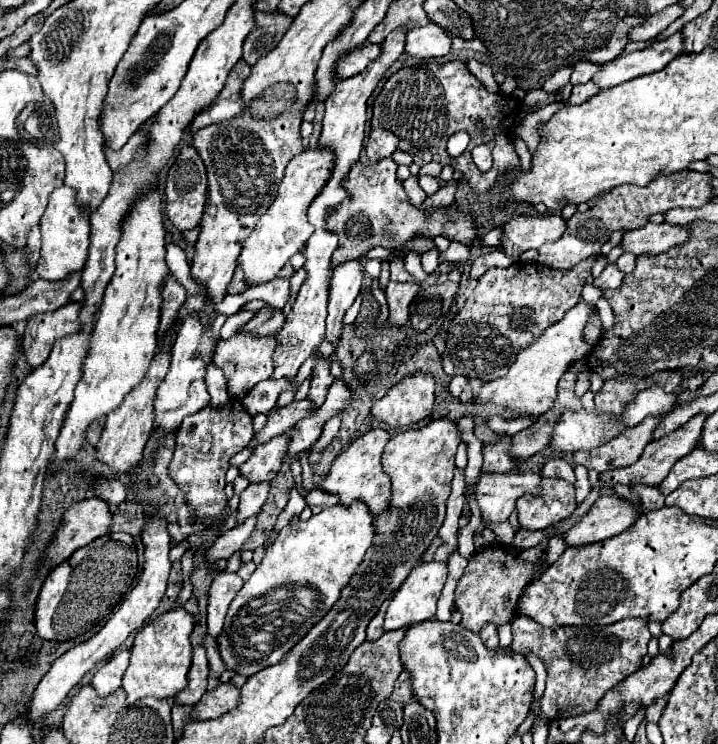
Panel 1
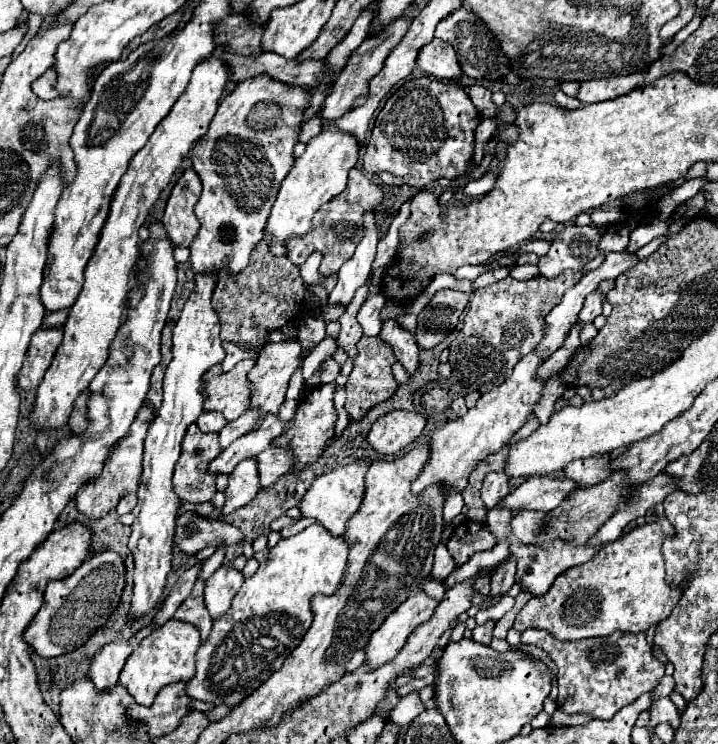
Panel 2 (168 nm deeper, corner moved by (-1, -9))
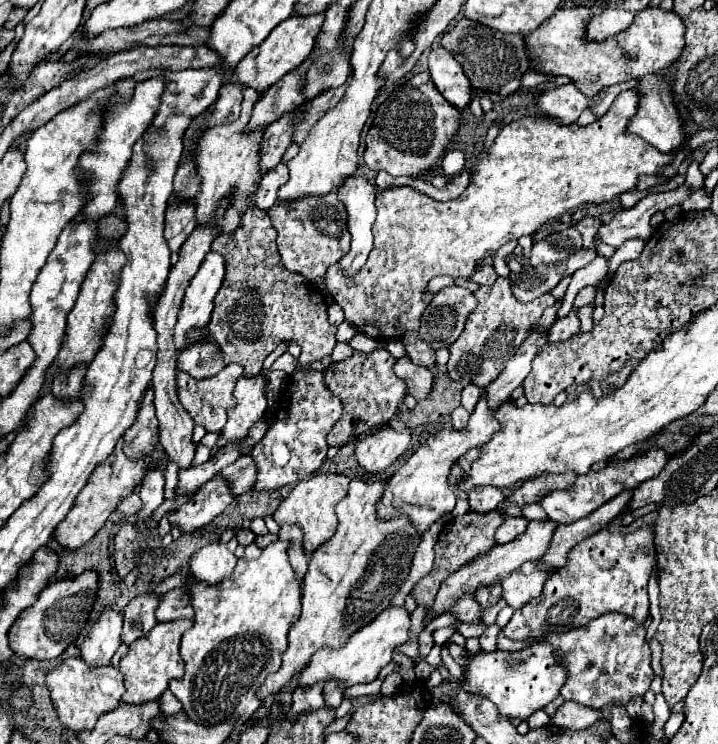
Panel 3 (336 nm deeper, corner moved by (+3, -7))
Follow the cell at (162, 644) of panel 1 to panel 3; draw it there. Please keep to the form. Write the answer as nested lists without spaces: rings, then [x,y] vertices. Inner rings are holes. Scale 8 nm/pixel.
[[[180,619],[180,621],[170,621],[170,623],[158,623],[148,635],[136,639],[128,653],[120,659],[120,671],[124,675],[124,685],[126,693],[122,695],[124,703],[146,703],[152,699],[158,699],[166,689],[170,679],[182,679],[184,675],[184,661],[180,659],[180,639],[182,633],[188,631],[194,623],[190,619]]]

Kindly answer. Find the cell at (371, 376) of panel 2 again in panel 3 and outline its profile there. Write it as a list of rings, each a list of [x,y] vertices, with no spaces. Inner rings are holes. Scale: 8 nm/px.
[[[374,349],[372,353],[354,351],[348,359],[332,363],[326,369],[324,375],[326,385],[344,405],[342,417],[328,435],[328,445],[344,445],[356,439],[358,435],[368,433],[370,429],[382,423],[388,423],[396,415],[398,405],[406,393],[406,383],[402,383],[402,379],[394,375],[392,371],[394,361],[396,359],[386,349]]]

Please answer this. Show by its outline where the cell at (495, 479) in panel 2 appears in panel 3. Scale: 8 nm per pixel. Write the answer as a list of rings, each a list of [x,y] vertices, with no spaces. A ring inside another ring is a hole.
[[[474,487],[474,491],[468,493],[470,509],[476,513],[494,511],[502,499],[504,499],[504,493],[496,487]]]

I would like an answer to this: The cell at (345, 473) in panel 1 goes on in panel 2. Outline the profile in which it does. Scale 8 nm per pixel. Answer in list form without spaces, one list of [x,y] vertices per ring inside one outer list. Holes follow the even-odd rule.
[[[354,461],[350,465],[338,467],[334,471],[328,471],[312,481],[308,491],[304,493],[298,509],[302,517],[316,517],[316,521],[334,537],[340,537],[344,533],[346,521],[358,511],[358,505],[362,503],[362,489],[364,489],[364,475],[370,467],[368,461]]]

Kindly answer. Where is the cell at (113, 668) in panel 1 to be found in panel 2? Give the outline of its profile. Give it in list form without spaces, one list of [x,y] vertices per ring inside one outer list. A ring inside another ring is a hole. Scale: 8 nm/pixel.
[[[114,639],[110,643],[106,643],[94,657],[90,663],[90,679],[94,681],[96,689],[108,689],[112,685],[118,683],[118,675],[128,659],[128,655],[132,653],[132,643],[130,641],[122,641],[122,639]]]

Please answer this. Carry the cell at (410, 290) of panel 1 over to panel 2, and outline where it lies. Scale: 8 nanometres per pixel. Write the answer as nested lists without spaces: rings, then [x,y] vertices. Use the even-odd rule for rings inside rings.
[[[388,319],[382,325],[380,337],[386,339],[392,345],[392,349],[396,353],[396,359],[402,363],[402,367],[406,369],[406,373],[414,375],[416,369],[418,369],[418,365],[420,365],[420,357],[418,357],[420,347],[416,345],[414,335],[408,333],[406,329],[402,329],[394,319]]]

